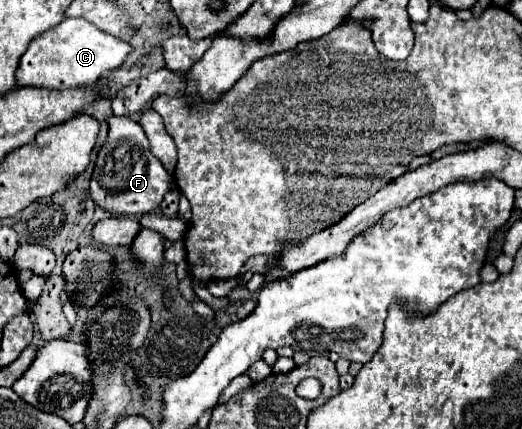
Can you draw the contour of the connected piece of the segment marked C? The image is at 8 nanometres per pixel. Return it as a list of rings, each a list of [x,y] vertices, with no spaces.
[[[66,18],[56,28],[46,30],[30,42],[28,50],[20,58],[16,82],[18,86],[44,86],[58,90],[92,84],[108,72],[116,70],[130,52],[132,46],[128,42],[122,42],[116,36],[98,30],[90,22],[84,22],[84,18]]]

